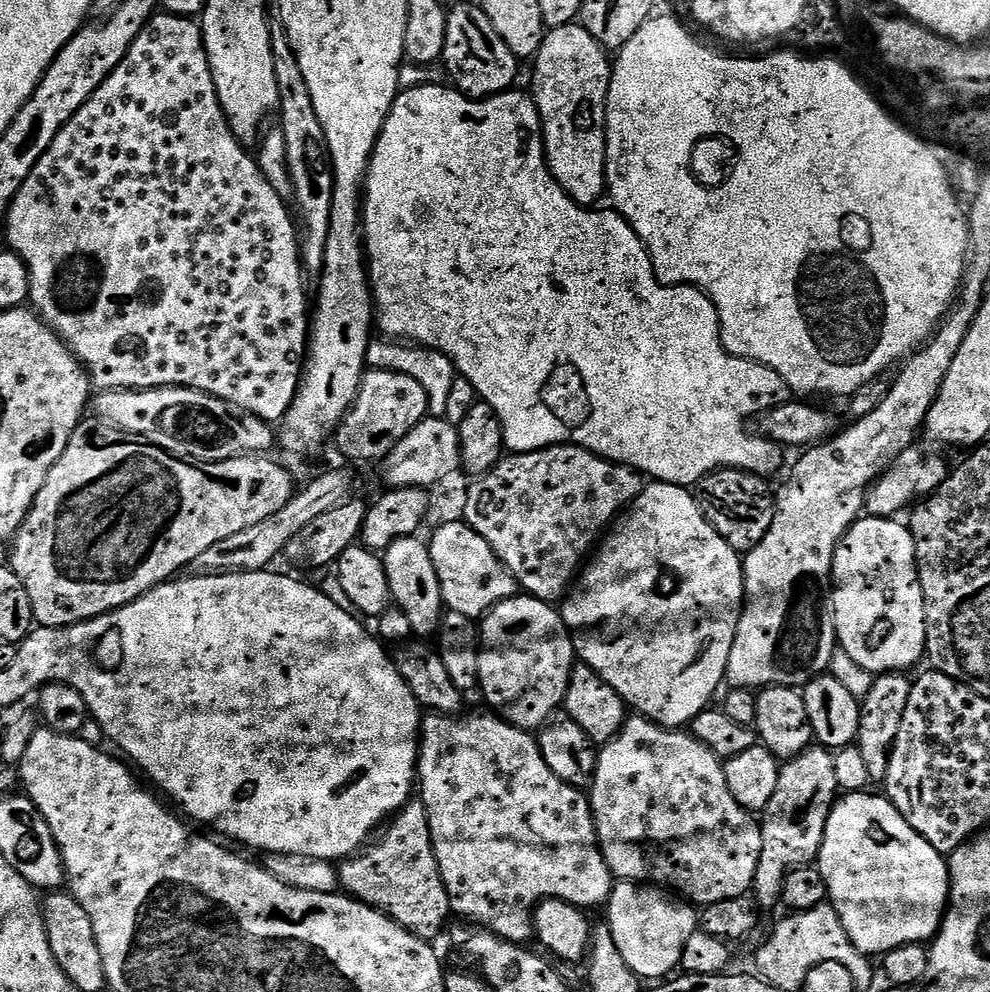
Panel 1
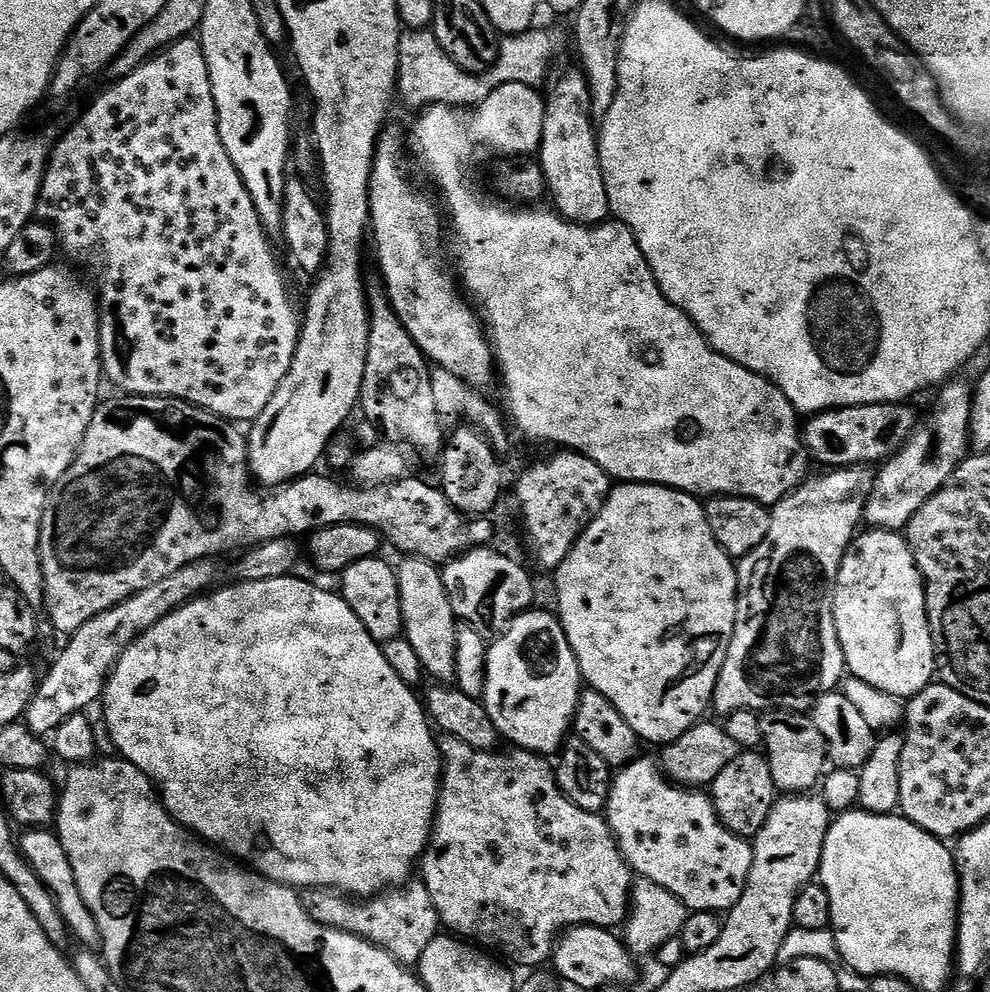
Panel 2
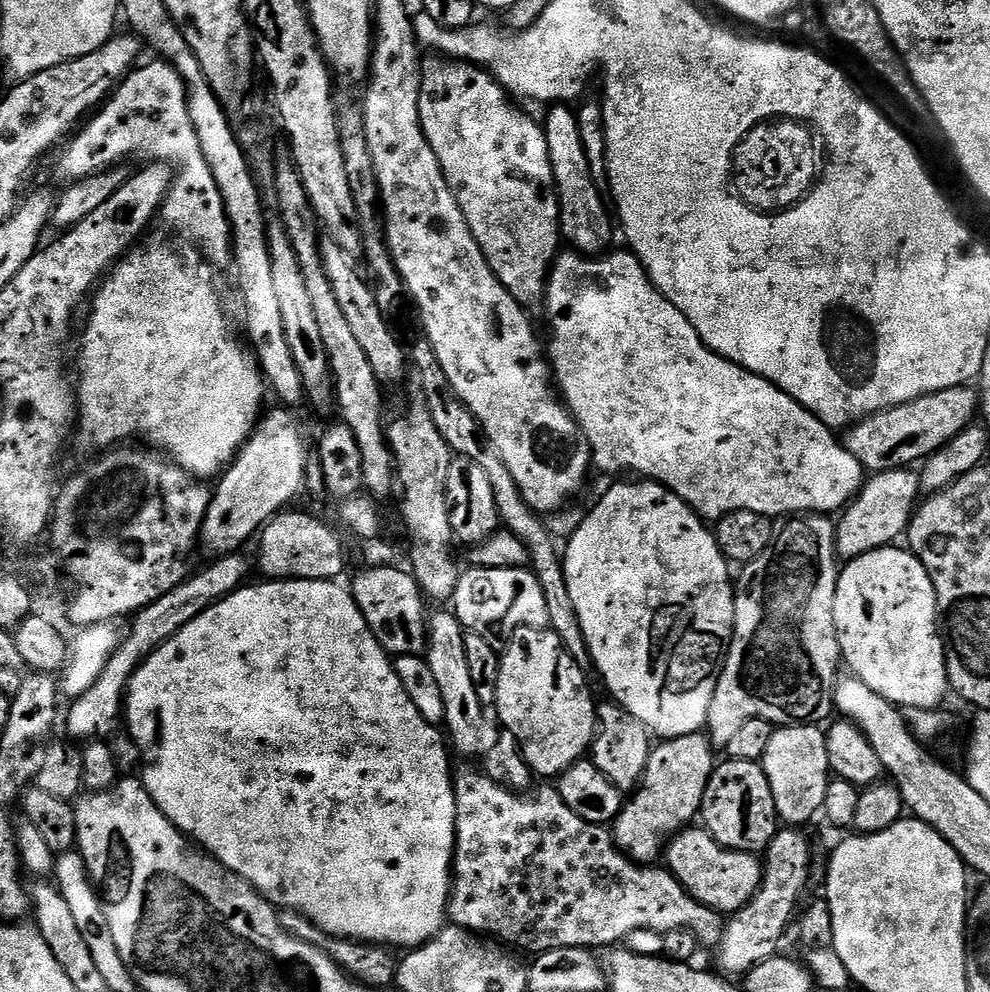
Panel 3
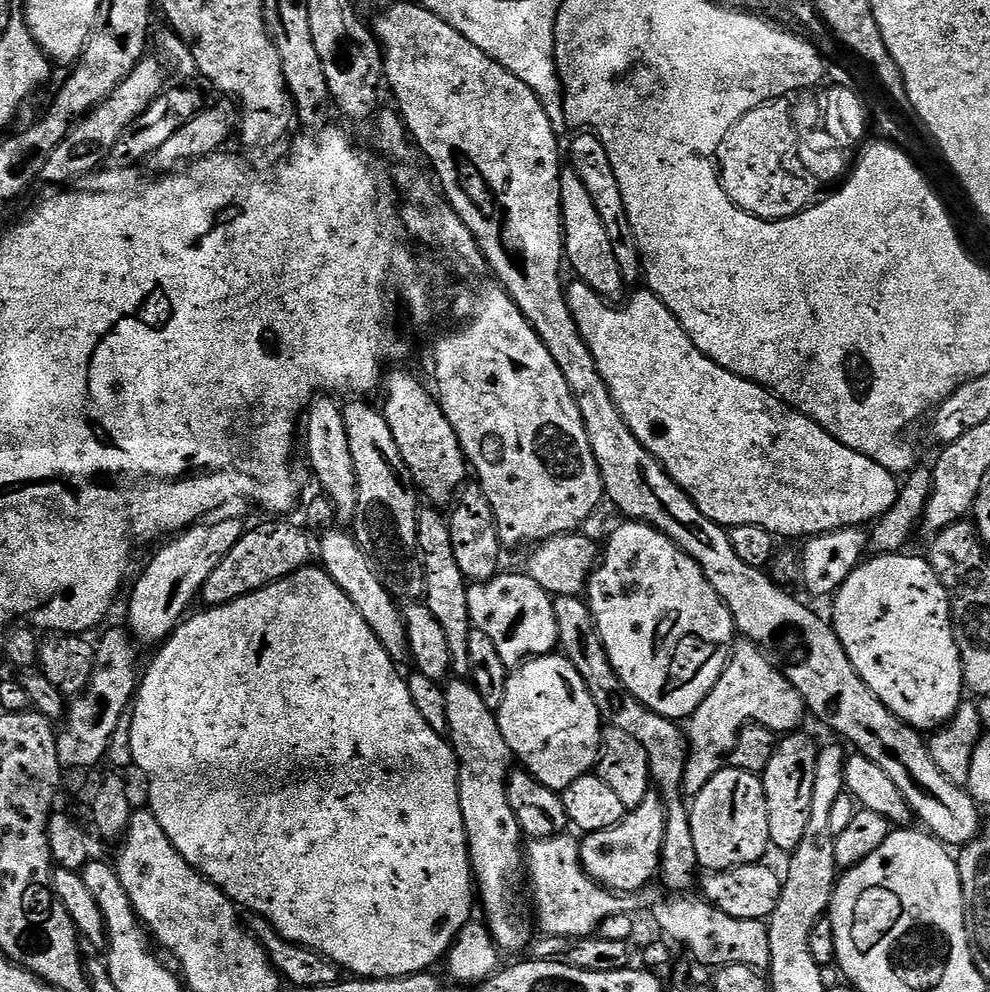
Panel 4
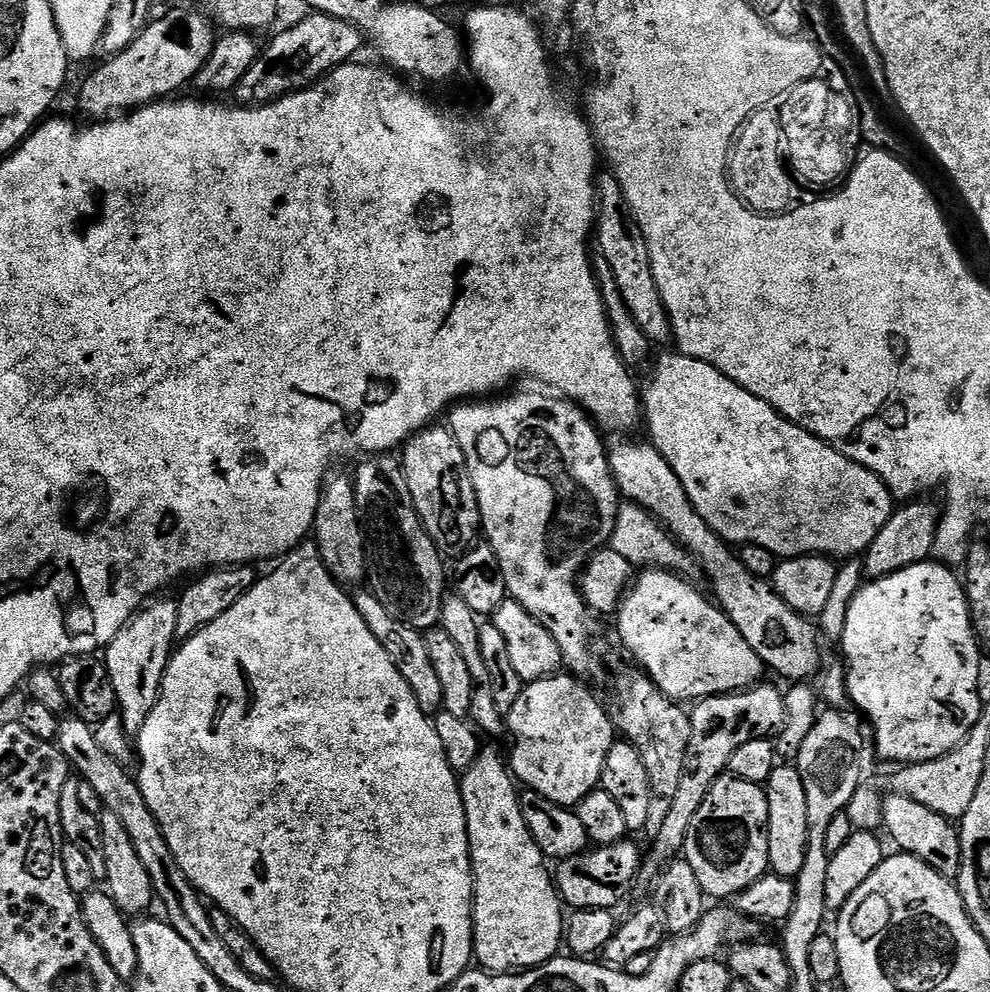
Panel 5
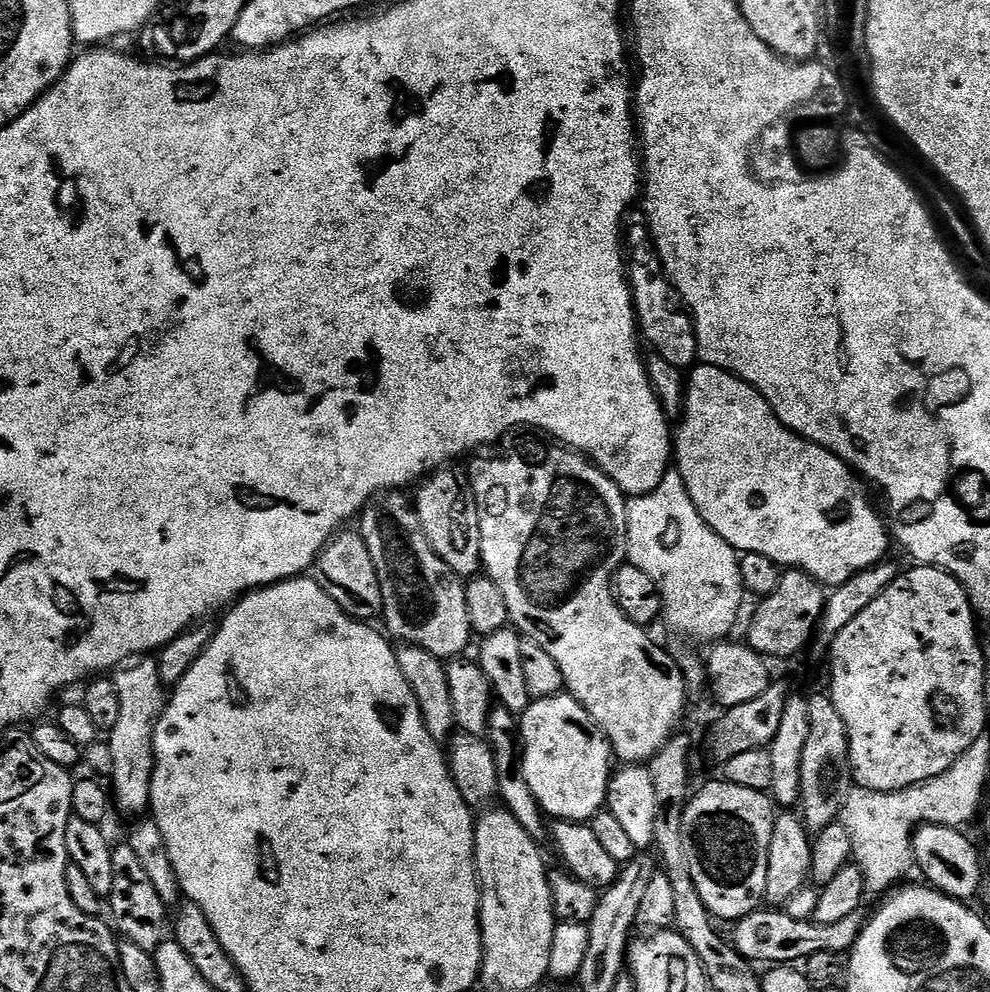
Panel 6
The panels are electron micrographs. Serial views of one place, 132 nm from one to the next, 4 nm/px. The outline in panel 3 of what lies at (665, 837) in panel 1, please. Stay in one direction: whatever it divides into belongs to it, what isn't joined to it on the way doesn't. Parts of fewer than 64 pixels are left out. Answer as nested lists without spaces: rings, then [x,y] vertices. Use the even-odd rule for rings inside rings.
[[[689,826],[683,832],[676,833],[666,849],[666,860],[667,856],[666,867],[672,877],[695,900],[721,914],[731,914],[745,908],[759,890],[760,880],[764,877],[759,855],[722,847],[703,826]]]

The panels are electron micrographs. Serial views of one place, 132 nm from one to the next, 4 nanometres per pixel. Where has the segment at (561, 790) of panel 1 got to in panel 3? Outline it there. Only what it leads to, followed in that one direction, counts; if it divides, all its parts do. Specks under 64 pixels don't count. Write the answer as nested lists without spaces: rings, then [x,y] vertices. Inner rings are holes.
[[[472,768],[455,773],[454,787],[456,851],[448,914],[455,927],[467,928],[485,938],[495,938],[501,945],[521,948],[531,954],[555,948],[604,950],[619,945],[634,930],[661,933],[690,930],[696,936],[697,945],[705,944],[709,950],[719,945],[726,923],[721,913],[695,900],[667,867],[645,866],[628,859],[617,848],[613,833],[605,825],[578,818],[562,802],[555,787],[537,787],[521,794],[503,788],[483,771],[475,772]]]

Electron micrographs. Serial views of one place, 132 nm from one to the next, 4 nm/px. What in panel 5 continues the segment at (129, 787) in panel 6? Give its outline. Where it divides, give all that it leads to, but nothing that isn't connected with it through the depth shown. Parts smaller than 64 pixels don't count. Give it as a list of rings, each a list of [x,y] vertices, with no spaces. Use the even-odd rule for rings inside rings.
[[[164,598],[153,599],[141,608],[126,626],[122,626],[122,630],[118,630],[116,637],[102,652],[104,665],[114,686],[118,713],[130,734],[138,734],[142,726],[146,726],[146,718],[150,718],[150,710],[154,710],[160,697],[160,687],[168,669],[168,661],[171,660],[174,645],[177,643],[176,600],[160,599]]]

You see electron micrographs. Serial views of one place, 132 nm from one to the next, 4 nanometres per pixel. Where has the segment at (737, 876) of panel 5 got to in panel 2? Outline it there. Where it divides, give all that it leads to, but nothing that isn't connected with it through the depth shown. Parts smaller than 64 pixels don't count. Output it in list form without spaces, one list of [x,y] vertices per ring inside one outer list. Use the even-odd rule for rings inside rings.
[[[741,750],[738,758],[734,758],[734,762],[726,762],[722,774],[712,780],[710,795],[724,827],[737,836],[755,837],[762,830],[766,818],[770,818],[778,799],[778,789],[774,774],[770,772],[767,755],[760,750]]]

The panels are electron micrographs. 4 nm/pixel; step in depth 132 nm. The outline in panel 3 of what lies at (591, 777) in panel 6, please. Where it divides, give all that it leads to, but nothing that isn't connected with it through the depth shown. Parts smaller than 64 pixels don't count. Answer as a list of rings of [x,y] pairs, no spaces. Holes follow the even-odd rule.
[[[550,627],[519,628],[507,641],[500,656],[498,670],[498,690],[494,711],[500,715],[503,731],[514,734],[520,743],[526,762],[537,777],[552,776],[558,778],[570,766],[585,759],[596,737],[597,701],[592,701],[592,692],[588,689],[586,672],[575,664],[574,658],[564,649],[563,642]]]

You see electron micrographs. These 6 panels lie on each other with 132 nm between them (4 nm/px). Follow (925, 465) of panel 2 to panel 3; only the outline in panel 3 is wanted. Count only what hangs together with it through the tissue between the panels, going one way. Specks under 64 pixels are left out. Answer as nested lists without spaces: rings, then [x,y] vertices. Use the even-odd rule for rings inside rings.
[[[911,467],[875,473],[835,521],[837,557],[844,562],[857,560],[867,552],[895,545],[907,533],[921,496],[920,473]]]

